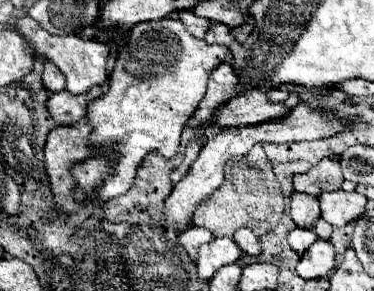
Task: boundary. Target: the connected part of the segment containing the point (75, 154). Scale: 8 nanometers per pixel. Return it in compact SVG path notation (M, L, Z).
M78 123L76 127L52 129L44 147L44 155L46 155L46 173L50 177L50 187L58 207L62 207L64 213L80 211L84 203L78 203L74 199L74 177L70 175L70 163L80 163L82 159L86 159L86 155L90 155L90 125Z

